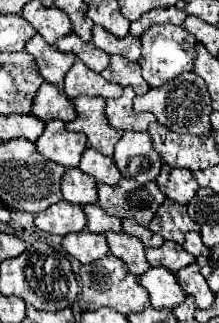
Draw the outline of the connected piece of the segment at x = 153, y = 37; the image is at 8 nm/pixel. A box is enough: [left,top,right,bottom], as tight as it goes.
[139,24,195,86]

